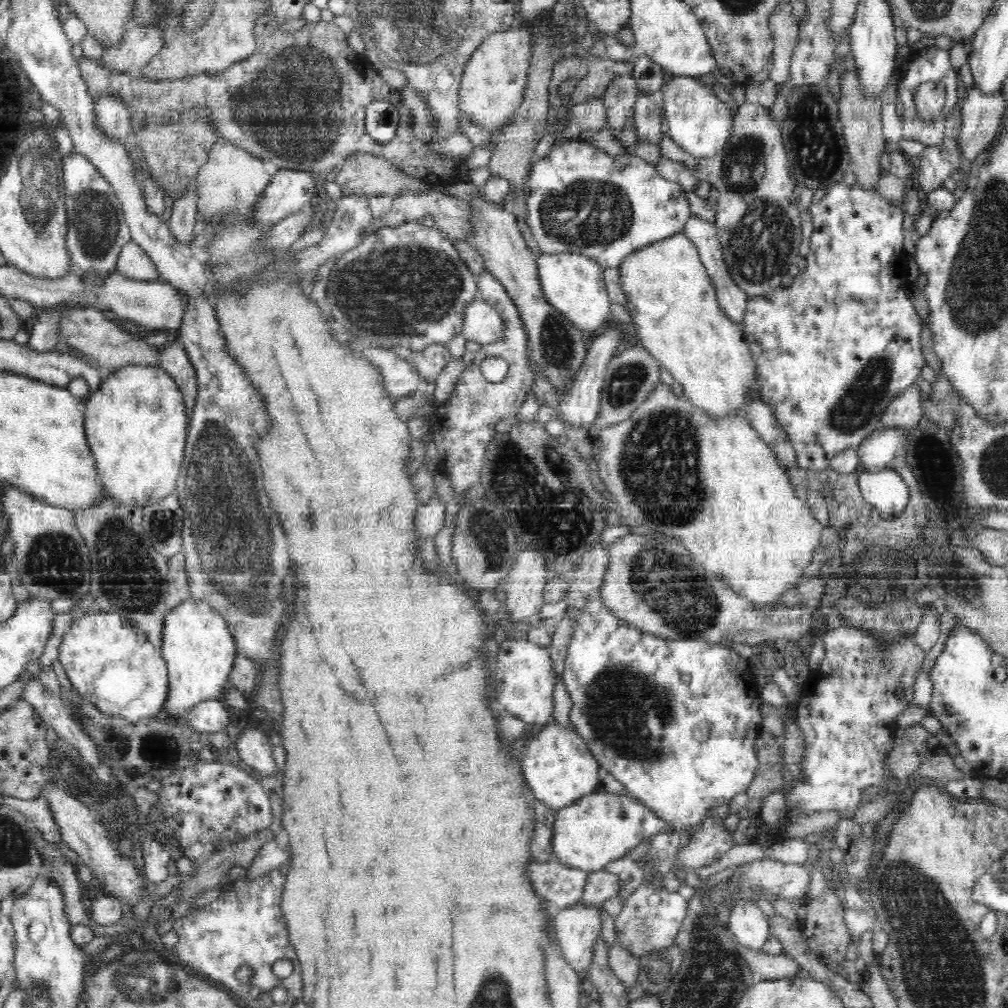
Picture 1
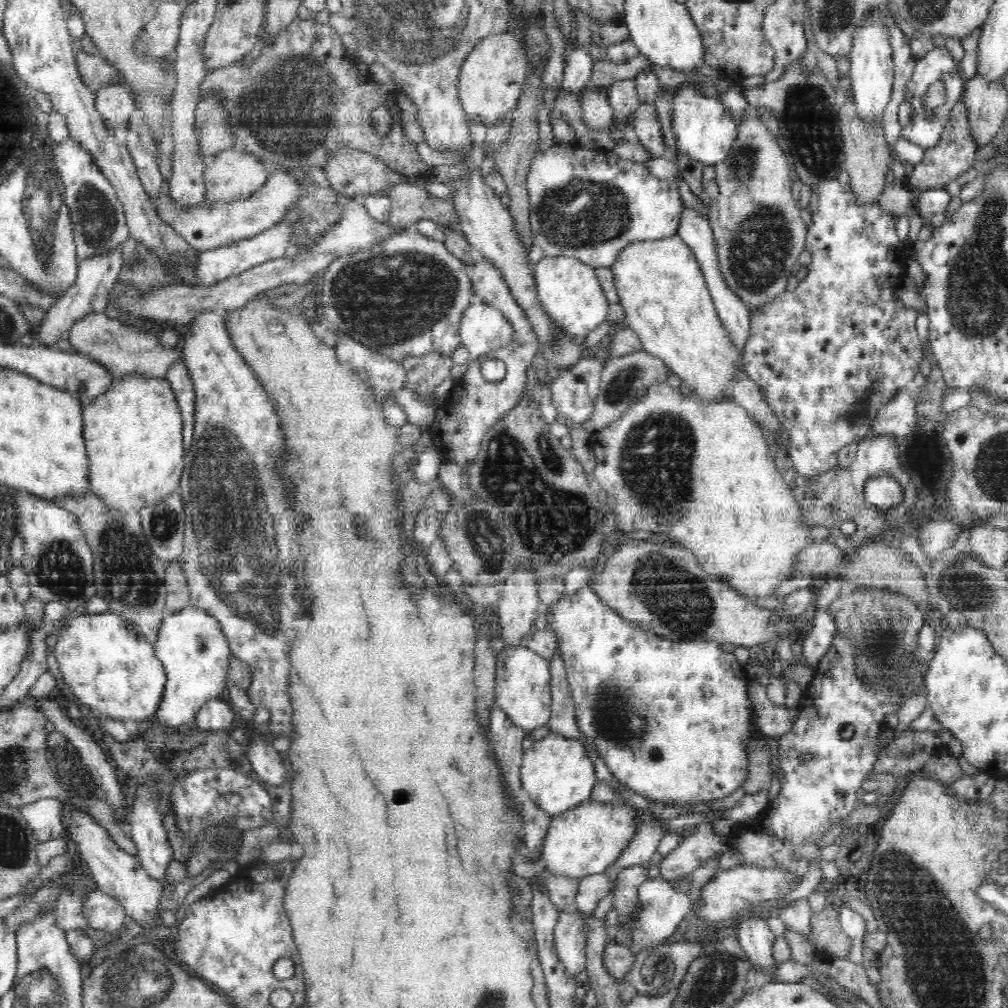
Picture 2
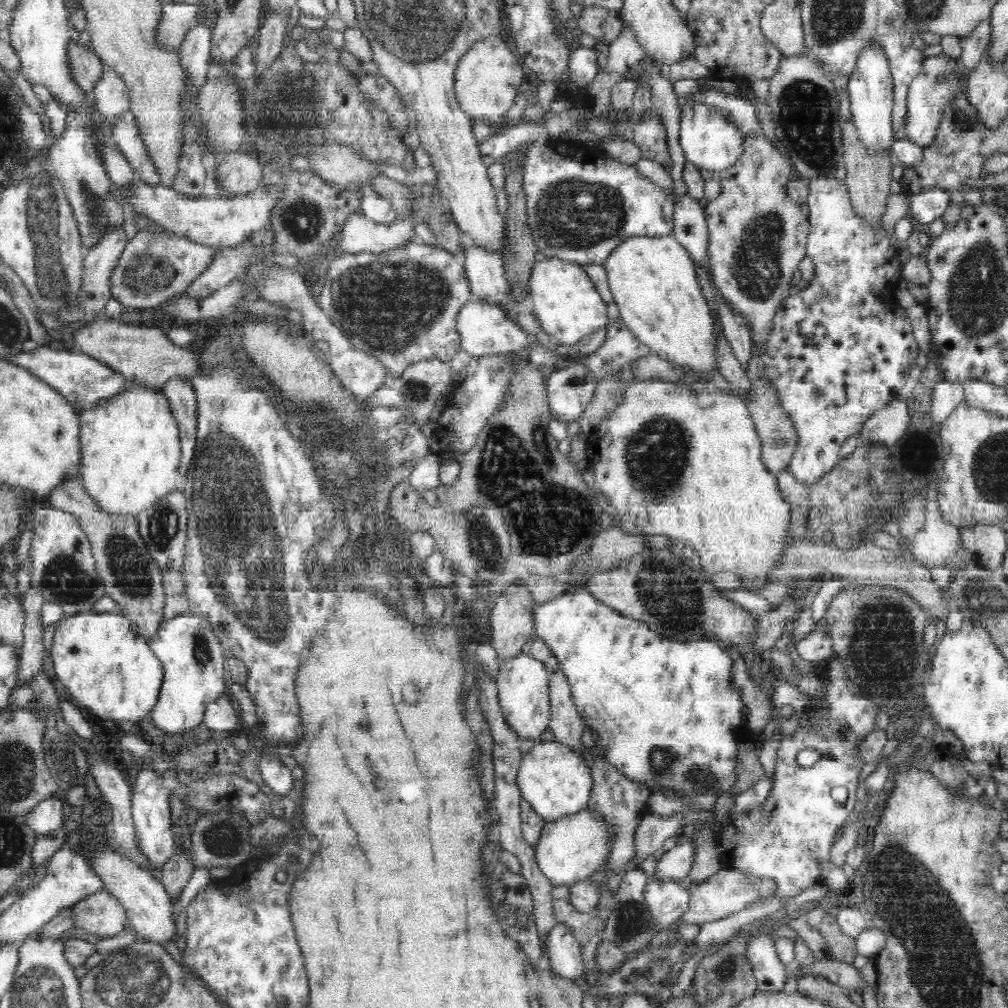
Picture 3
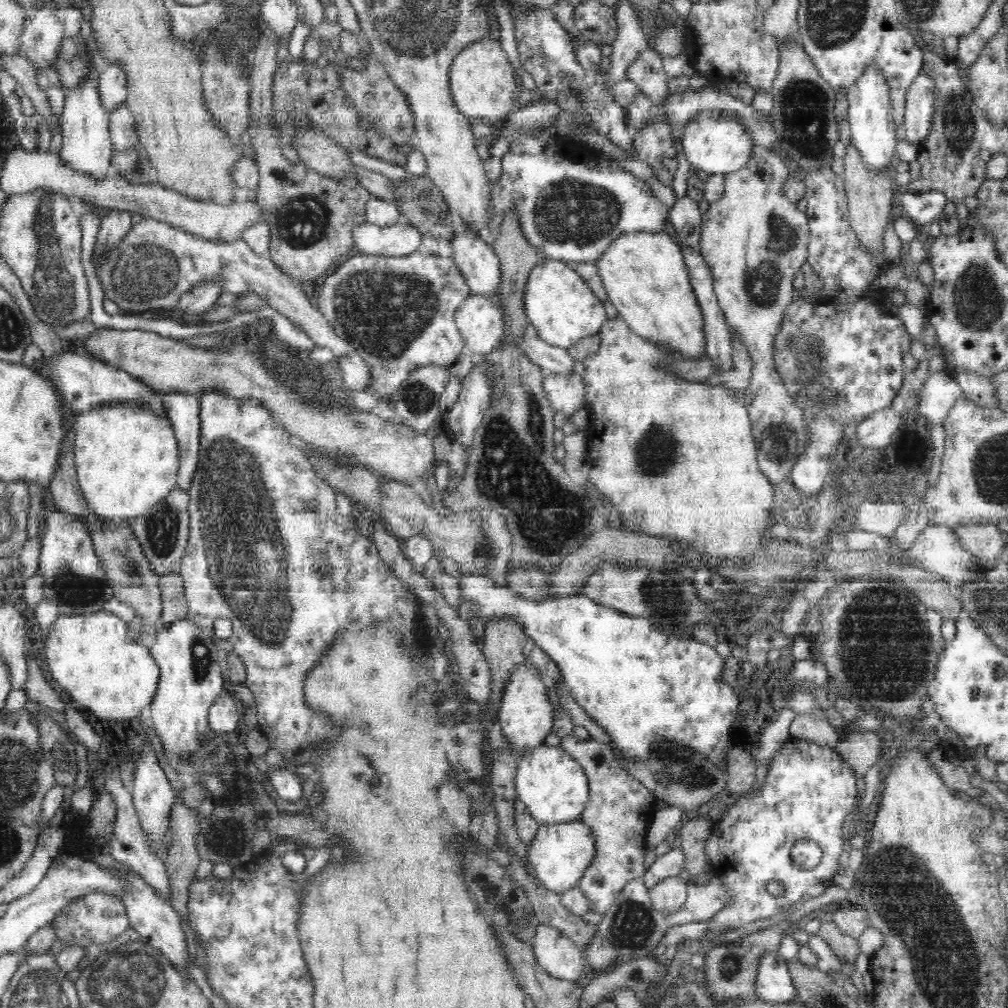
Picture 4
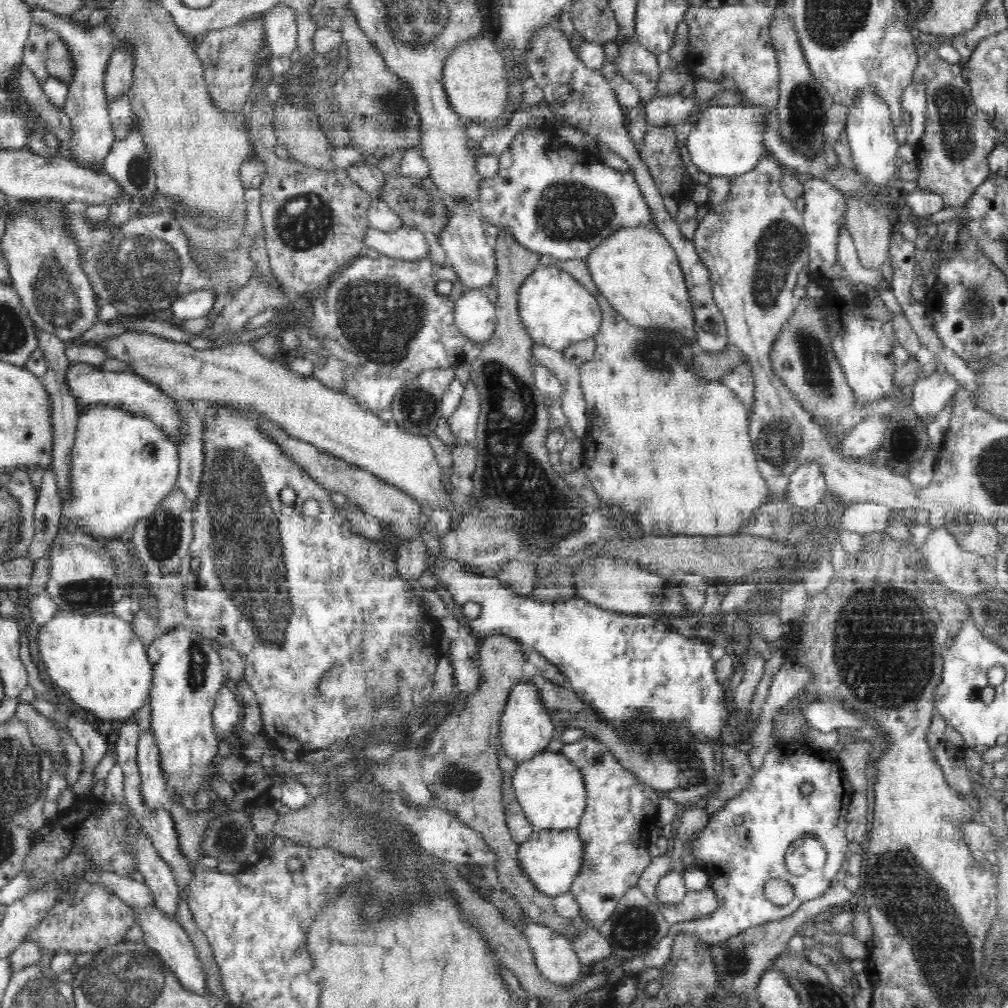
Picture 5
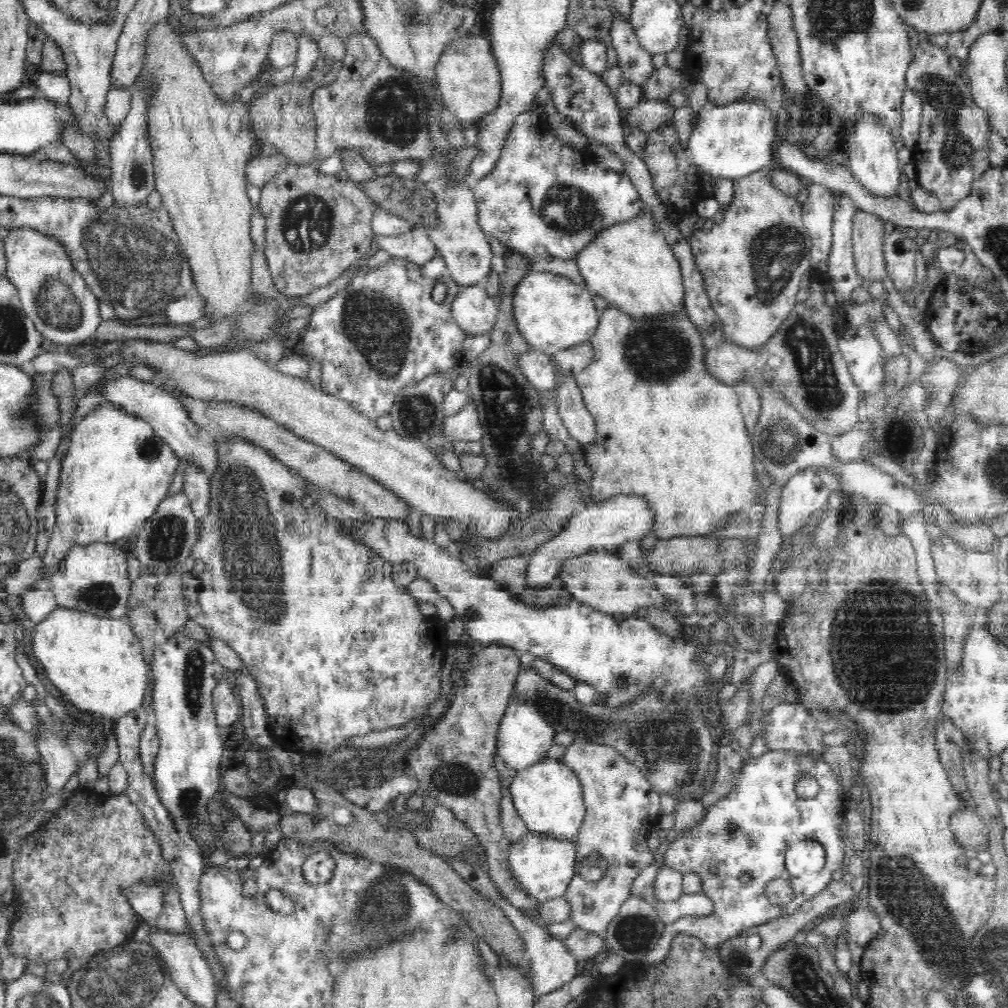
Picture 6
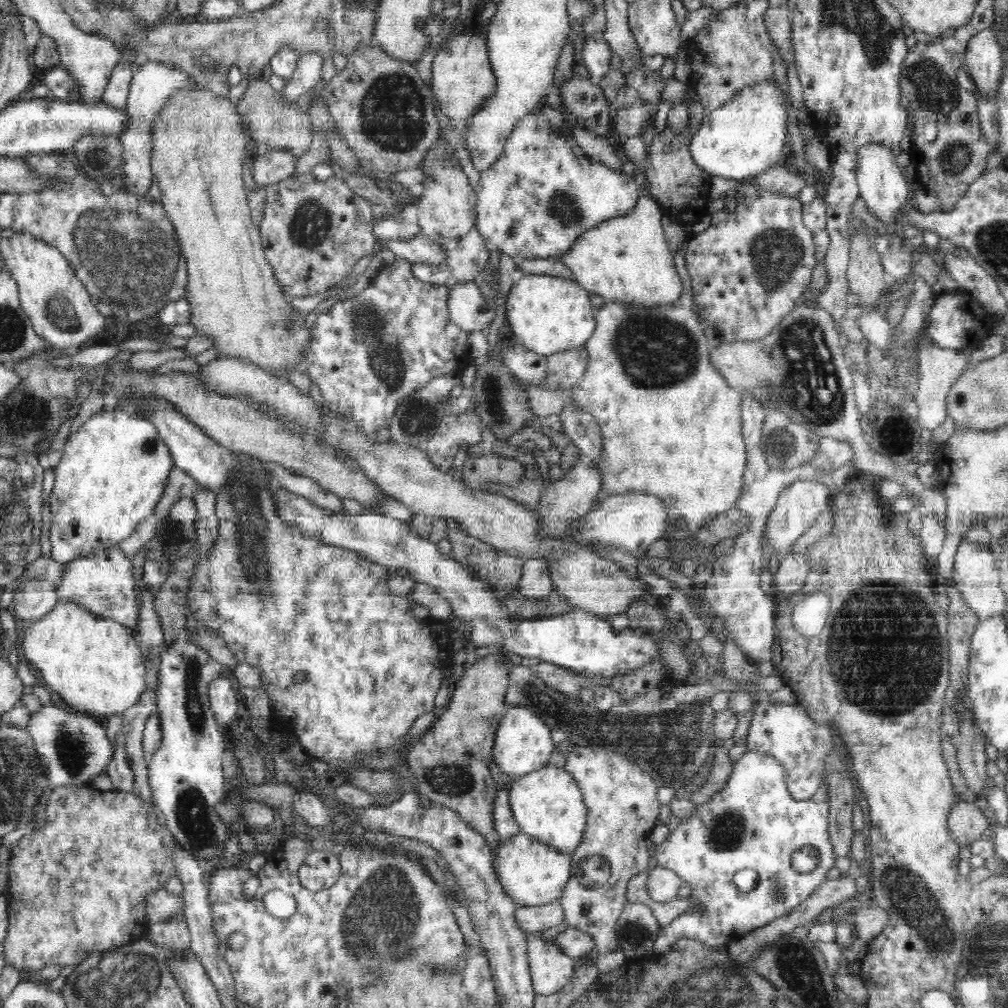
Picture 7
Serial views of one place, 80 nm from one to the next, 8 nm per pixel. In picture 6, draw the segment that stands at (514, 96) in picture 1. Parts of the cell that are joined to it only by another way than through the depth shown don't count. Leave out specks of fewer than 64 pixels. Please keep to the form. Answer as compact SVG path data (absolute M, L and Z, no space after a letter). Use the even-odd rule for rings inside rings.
M484 36L460 37L443 52L435 68L436 84L449 112L458 120L478 128L484 115L494 114L502 99L502 77L498 59L491 48L491 41Z

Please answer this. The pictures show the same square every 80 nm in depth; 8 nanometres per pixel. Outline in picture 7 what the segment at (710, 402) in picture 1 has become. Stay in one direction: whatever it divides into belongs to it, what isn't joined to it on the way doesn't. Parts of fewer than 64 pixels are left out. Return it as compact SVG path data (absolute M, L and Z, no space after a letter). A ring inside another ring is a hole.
M642 180L638 184L639 201L635 204L634 211L628 212L628 216L616 216L616 219L596 224L594 228L586 230L565 253L556 258L568 267L578 285L590 294L595 293L603 297L605 303L612 300L612 302L628 303L628 306L634 307L671 306L682 296L683 284L666 241L665 231L669 230L662 228L661 219L664 212L660 203L652 199L647 192L647 180Z

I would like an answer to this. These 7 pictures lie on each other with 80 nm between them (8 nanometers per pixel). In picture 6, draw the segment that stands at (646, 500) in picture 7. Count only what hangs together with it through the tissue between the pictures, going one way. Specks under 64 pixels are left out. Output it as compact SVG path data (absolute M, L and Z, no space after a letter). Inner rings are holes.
M618 496L601 503L591 502L577 510L564 526L564 532L553 536L548 542L537 546L528 555L527 584L534 590L546 588L557 576L557 569L566 559L588 552L605 552L620 548L628 542L639 542L646 538L653 524L652 511L648 510L645 500L635 496Z

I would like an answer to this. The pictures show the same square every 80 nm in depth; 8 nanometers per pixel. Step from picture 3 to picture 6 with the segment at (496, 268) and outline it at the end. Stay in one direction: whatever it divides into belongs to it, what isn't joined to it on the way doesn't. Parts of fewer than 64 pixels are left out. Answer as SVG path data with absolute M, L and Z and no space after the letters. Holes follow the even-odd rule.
M471 184L448 185L434 196L438 215L436 224L425 228L430 240L442 254L449 276L461 287L476 286L476 282L490 272L490 266L496 266L496 262L490 262L494 260L492 250L484 238L483 230L480 229L476 201Z

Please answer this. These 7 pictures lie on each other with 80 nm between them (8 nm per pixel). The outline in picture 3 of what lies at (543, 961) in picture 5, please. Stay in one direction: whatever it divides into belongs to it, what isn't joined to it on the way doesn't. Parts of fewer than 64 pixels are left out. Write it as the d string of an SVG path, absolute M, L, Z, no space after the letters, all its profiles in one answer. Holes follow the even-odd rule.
M556 924L547 932L544 953L553 974L579 982L587 977L579 941L566 924Z

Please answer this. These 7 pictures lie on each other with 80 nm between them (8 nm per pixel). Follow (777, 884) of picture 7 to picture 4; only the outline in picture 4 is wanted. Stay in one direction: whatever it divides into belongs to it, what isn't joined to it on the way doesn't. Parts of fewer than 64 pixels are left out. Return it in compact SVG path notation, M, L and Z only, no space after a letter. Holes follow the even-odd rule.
M791 737L785 741L784 746L772 757L768 764L768 777L765 778L761 789L751 797L742 794L730 808L715 823L711 830L711 837L705 842L705 851L708 862L713 868L712 874L723 878L723 887L727 894L726 908L718 915L702 922L679 924L668 929L664 938L651 950L650 957L660 962L664 967L670 965L677 947L684 940L702 940L712 930L738 930L754 920L770 918L774 914L780 914L795 904L800 906L807 898L814 898L822 894L833 882L840 858L844 852L844 840L847 836L844 822L846 816L852 812L857 797L859 785L856 775L852 773L850 766L836 752L834 746L818 745L814 741L800 740L800 737ZM810 839L822 847L820 864L814 869L806 870L794 866L790 858L790 849L794 843ZM770 881L778 881L784 885L784 894L774 898L765 886Z

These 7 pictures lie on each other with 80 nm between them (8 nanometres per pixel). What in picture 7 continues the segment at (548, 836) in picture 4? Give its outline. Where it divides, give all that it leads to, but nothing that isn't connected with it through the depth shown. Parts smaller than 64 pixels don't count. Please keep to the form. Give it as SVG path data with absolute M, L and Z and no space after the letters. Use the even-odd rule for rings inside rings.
M526 833L515 834L507 843L502 843L493 855L496 878L504 894L517 904L517 907L548 904L562 896L570 879L572 856L559 852L550 844L542 844Z

